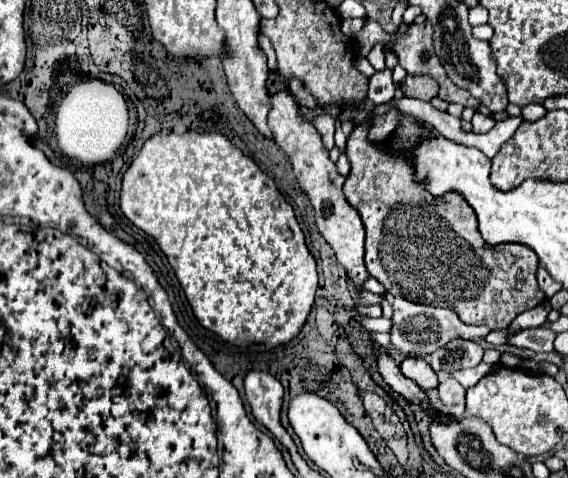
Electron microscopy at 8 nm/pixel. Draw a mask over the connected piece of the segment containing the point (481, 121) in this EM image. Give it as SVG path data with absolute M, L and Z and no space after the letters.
M480 112L474 114L474 118L472 118L472 132L476 132L476 134L488 132L492 126L494 126L494 118L488 118L488 116L480 114Z

